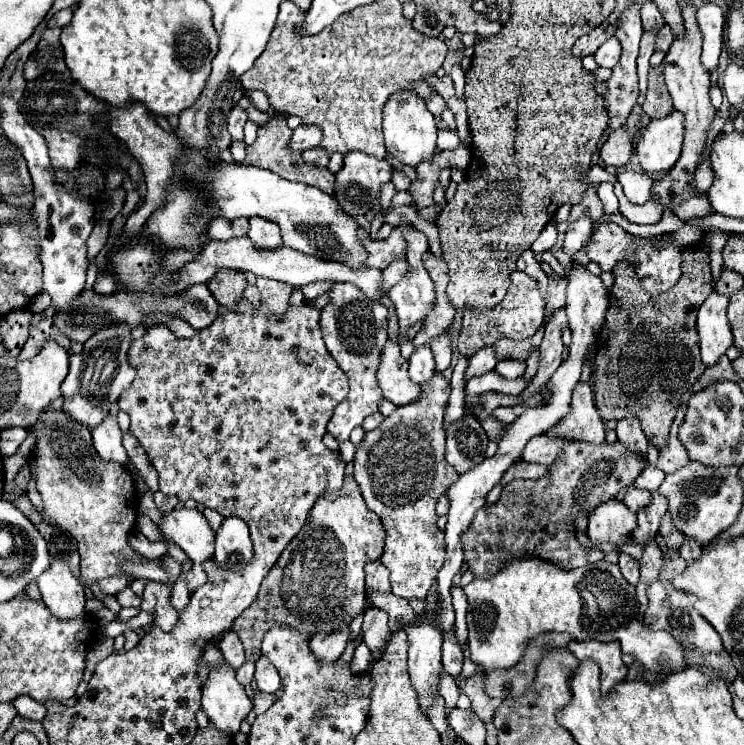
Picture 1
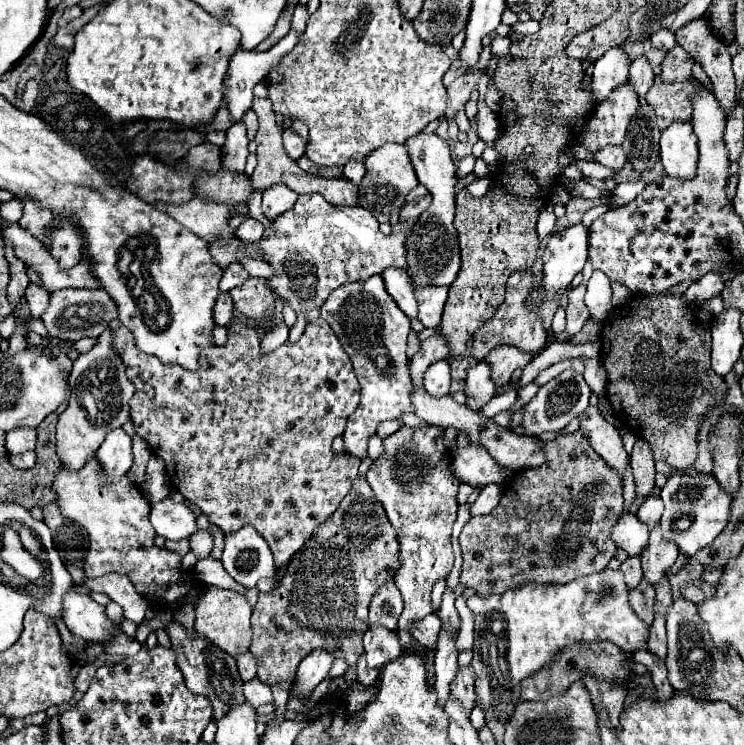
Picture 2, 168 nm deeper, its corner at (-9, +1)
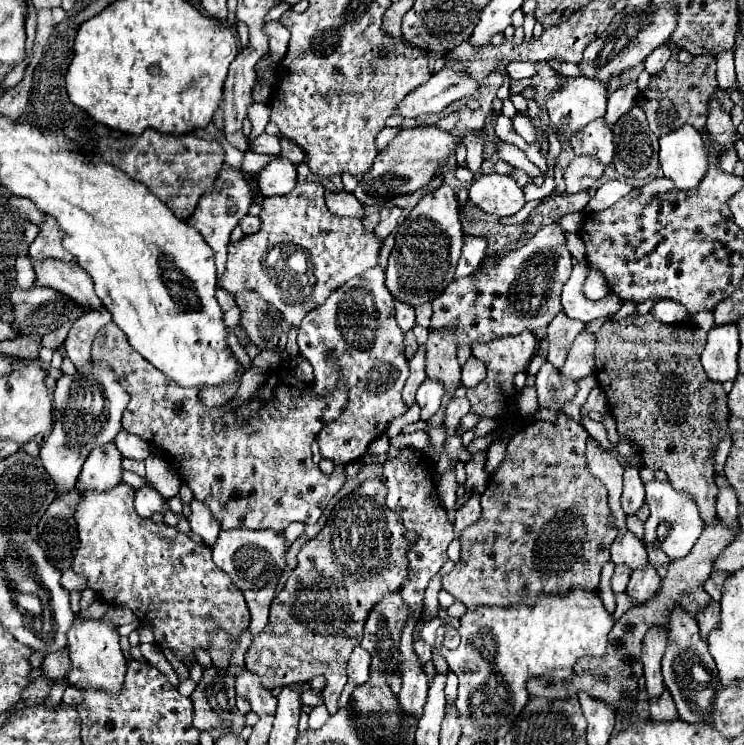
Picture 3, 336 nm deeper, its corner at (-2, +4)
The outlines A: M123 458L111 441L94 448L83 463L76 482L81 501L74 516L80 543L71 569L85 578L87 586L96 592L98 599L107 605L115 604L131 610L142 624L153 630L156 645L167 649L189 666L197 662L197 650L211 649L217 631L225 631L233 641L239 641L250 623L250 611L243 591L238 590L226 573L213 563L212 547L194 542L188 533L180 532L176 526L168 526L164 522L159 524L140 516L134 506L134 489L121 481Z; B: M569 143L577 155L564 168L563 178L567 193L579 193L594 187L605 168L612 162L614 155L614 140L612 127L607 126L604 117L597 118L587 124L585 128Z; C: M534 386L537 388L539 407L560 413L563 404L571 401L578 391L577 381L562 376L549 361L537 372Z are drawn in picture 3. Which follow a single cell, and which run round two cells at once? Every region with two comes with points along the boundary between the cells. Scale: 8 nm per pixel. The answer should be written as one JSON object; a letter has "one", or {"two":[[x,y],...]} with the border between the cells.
{"A":{"two":[[121,482],[102,492],[87,490],[81,493]]},"B":{"two":[[577,156],[592,155],[606,166]]},"C":"one"}

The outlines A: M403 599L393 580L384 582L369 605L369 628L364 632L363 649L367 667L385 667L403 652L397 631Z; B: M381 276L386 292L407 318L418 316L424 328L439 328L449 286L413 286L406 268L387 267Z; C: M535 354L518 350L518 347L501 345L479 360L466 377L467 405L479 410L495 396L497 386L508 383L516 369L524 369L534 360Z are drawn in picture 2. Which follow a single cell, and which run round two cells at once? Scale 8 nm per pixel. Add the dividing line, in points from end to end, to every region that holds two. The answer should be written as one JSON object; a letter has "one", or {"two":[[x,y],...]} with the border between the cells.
{"A":{"two":[[369,627],[383,625],[396,630]]},"B":{"two":[[414,286],[412,292],[417,304],[418,315]]},"C":{"two":[[485,360],[490,366],[490,377],[496,386]]}}

